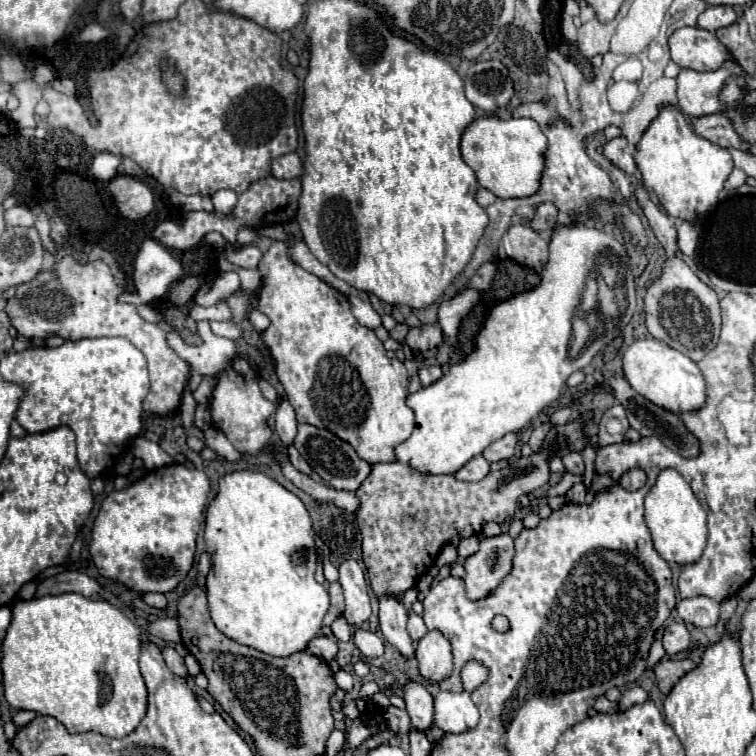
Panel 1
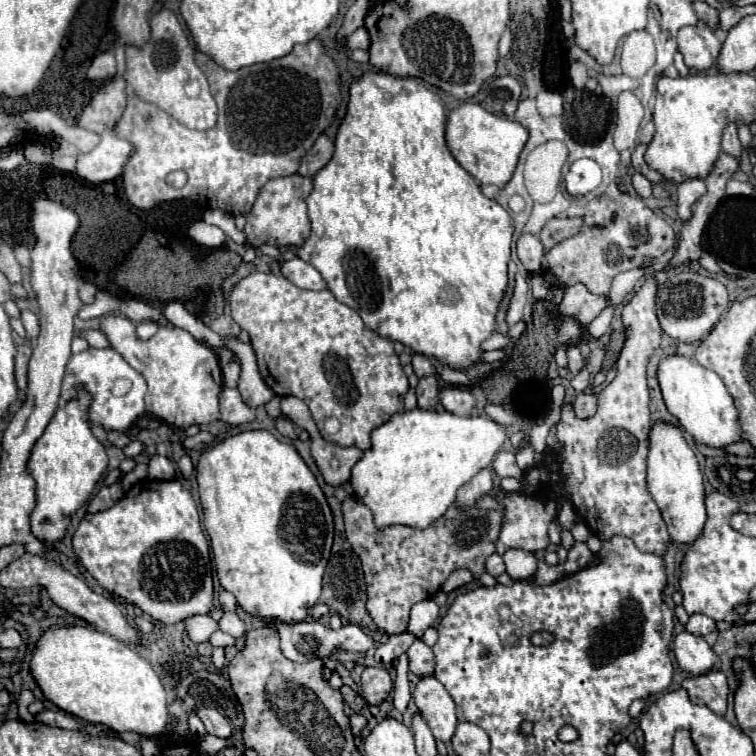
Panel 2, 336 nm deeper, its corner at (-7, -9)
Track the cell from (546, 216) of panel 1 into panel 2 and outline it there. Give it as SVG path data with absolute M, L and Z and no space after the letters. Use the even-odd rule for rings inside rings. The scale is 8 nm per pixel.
M561 217L561 219L551 219L551 221L543 227L543 231L539 233L545 253L551 251L557 243L561 243L561 241L565 241L565 239L577 235L581 227L583 227L583 219L579 219L579 217Z

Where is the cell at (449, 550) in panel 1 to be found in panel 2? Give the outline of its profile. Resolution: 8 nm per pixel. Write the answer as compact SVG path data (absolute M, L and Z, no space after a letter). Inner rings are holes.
M467 569L453 571L453 573L449 575L449 579L447 579L447 583L443 585L443 591L445 591L445 593L451 593L451 591L455 591L457 587L463 587L463 585L467 585L467 583L471 583L471 581L473 581L473 575L471 575Z

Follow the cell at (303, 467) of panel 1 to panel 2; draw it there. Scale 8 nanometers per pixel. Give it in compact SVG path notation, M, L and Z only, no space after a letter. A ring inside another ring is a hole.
M275 417L273 421L275 421L275 427L279 429L279 433L283 433L285 437L291 437L291 439L295 439L295 431L293 431L293 423L291 423L289 419L285 419L285 417Z

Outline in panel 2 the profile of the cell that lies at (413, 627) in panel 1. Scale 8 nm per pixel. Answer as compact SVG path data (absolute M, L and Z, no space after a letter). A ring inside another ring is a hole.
M417 639L409 647L407 657L409 657L409 671L411 673L415 673L417 677L429 677L429 675L433 675L433 669L435 669L433 651L421 639Z

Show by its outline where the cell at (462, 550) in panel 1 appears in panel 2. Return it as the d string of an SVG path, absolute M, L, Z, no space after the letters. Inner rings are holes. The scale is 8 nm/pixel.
M497 553L491 555L491 557L487 559L487 573L493 575L493 577L499 577L503 571L505 571L505 563L503 563L501 555L497 555Z

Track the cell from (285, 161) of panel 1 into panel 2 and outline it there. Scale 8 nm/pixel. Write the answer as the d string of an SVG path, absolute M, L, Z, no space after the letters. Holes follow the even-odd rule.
M321 135L311 151L307 151L307 155L303 157L301 161L301 167L299 167L299 175L309 175L313 177L321 167L325 167L329 163L329 159L333 157L333 151L335 151L335 145L333 145L333 139L329 139L327 135Z

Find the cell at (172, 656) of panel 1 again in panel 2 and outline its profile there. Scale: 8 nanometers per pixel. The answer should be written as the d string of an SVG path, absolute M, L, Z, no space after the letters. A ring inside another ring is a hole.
M197 707L197 715L205 723L205 729L209 735L215 735L219 739L229 739L233 735L231 723L219 711L207 709L207 707Z

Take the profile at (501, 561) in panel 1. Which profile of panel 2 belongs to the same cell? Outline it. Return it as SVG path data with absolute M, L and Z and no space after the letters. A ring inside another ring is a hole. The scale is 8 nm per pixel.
M511 549L503 555L503 561L507 565L507 573L515 581L523 581L535 575L537 571L537 557L531 551L525 549Z

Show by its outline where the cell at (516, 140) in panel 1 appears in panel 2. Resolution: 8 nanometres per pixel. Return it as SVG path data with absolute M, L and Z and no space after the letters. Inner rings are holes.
M461 103L459 107L447 113L447 123L445 123L447 147L455 157L455 161L479 183L503 187L515 171L519 153L527 143L527 137L529 137L527 129L521 123L511 121L503 115L489 113L477 103Z

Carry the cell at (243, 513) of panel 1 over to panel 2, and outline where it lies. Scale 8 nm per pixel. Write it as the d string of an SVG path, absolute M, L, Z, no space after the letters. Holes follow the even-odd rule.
M267 429L243 431L237 435L225 437L223 441L207 447L201 453L199 463L197 463L197 483L199 483L199 499L201 499L201 507L203 507L203 525L211 537L211 551L213 551L215 567L217 567L217 577L219 577L219 583L223 585L223 589L231 591L237 597L239 607L253 617L271 617L271 619L279 619L285 623L303 621L307 617L307 609L311 609L321 597L321 579L323 579L323 571L325 571L325 565L327 565L327 559L331 553L331 543L333 543L333 515L331 515L331 509L327 505L327 499L325 499L315 475L305 465L299 451L295 449L295 445L279 441Z

